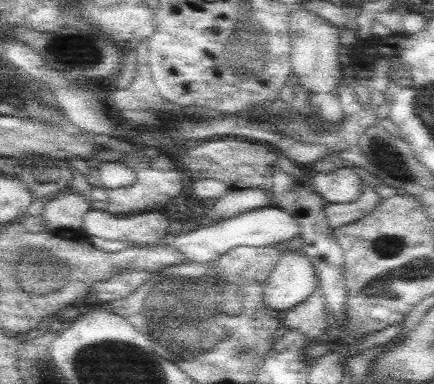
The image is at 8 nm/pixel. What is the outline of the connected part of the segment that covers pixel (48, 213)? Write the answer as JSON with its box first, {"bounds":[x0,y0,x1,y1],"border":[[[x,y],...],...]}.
{"bounds":[41,188,92,231],"border":[[[69,188],[49,199],[41,212],[41,221],[50,231],[79,230],[83,226],[86,213],[92,208],[89,200]]]}

